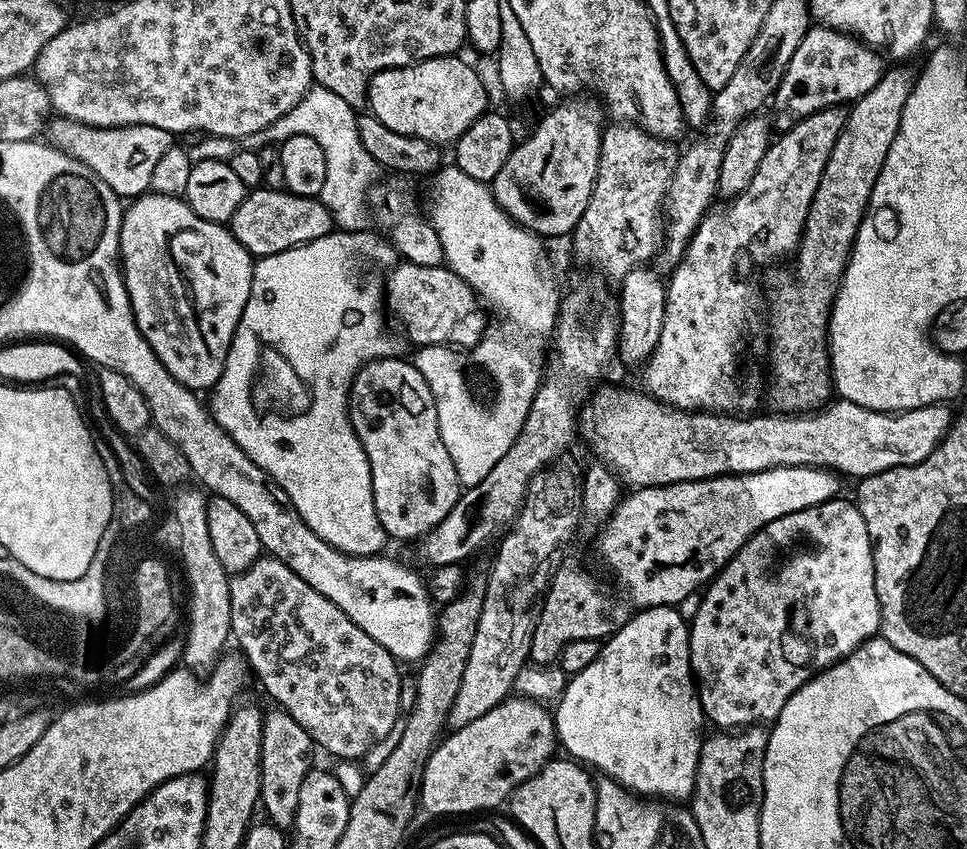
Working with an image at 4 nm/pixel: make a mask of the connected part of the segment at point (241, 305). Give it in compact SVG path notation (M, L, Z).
M149 191L145 195L135 197L129 204L132 205L129 208L127 205L123 209L124 217L120 227L120 266L124 273L124 285L132 303L132 313L136 319L138 330L146 338L146 342L150 342L154 354L158 354L162 366L166 366L166 370L170 370L170 374L174 374L174 378L178 378L178 382L182 382L187 388L193 390L201 390L200 388L211 390L216 387L218 378L226 366L226 354L232 345L238 322L242 318L242 310L246 310L246 302L250 298L254 257L244 249L242 242L238 242L238 238L234 238L231 227L215 224L206 218L198 218L198 214L194 214L194 210L190 210L188 201L179 196L163 196Z

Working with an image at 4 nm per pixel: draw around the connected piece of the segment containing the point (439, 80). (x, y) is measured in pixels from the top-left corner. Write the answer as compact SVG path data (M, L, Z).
M456 54L439 56L374 74L366 97L371 115L398 134L426 138L431 144L451 145L490 108L483 78L460 58Z

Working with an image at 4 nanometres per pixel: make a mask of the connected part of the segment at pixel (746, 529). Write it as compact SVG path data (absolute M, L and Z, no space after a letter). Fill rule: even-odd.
M803 464L767 468L741 476L709 476L706 480L640 486L629 491L632 493L629 496L627 493L608 519L603 521L601 528L604 529L596 540L596 548L600 551L605 566L612 571L613 578L620 583L619 591L628 592L624 594L637 609L663 604L680 606L687 596L695 597L698 590L703 589L720 569L725 568L736 551L759 528L764 528L786 514L794 514L798 510L837 499L841 495L840 482L841 477L827 468L809 468Z

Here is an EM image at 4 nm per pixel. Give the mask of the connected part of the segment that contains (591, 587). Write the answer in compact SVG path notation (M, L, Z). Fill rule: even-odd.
M576 560L562 564L553 571L548 592L544 595L538 626L530 642L530 660L533 664L551 665L559 657L566 642L607 640L623 626L630 615L629 601L615 591L612 593L590 569L583 568Z

